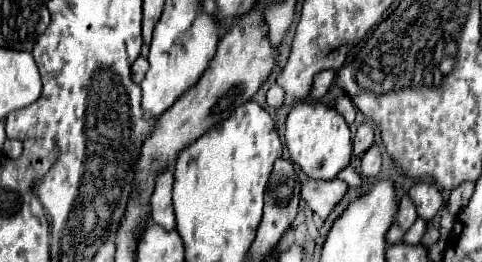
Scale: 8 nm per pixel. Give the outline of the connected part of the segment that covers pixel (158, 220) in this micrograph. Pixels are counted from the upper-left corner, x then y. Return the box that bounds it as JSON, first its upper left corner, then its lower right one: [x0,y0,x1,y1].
[151,170,175,230]

